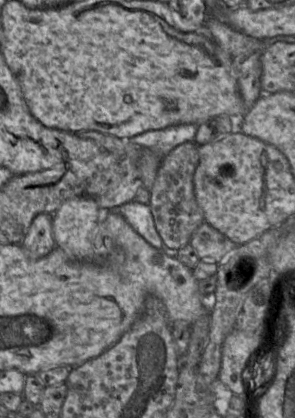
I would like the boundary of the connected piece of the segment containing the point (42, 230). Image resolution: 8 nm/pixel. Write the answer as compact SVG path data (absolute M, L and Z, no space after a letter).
M37 214L21 245L35 259L49 254L57 246L53 236L53 214Z

